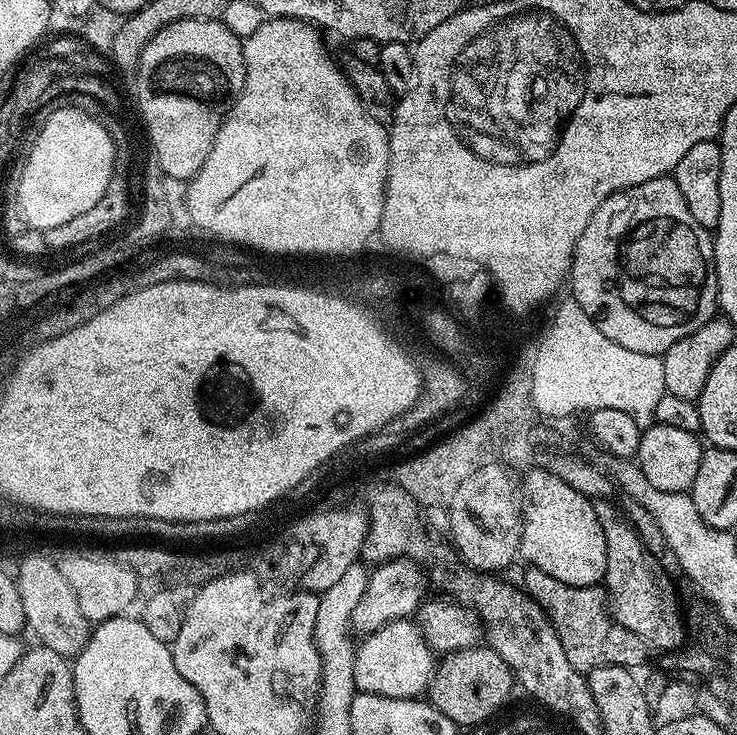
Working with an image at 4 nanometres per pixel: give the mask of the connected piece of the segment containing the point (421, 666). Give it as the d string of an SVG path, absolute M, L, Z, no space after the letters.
M415 619L392 620L361 640L364 641L355 645L352 658L352 682L356 692L373 692L399 700L414 700L427 693L438 656L426 642Z

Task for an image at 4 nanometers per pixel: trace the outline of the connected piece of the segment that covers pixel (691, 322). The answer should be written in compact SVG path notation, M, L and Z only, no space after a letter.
M671 175L659 176L650 182L639 184L637 188L627 188L624 192L615 192L610 198L606 198L606 202L602 202L602 206L598 206L598 210L594 210L594 218L590 218L582 238L578 238L576 249L572 255L571 284L571 299L576 300L578 306L582 306L582 310L586 310L586 314L594 322L594 326L598 326L598 330L602 330L602 334L606 334L606 338L610 338L610 342L618 342L618 346L626 346L626 350L634 350L637 354L659 356L666 350L670 350L670 346L674 346L674 342L678 342L678 338L686 338L686 334L694 334L694 330L698 330L698 326L706 326L706 322L710 322L717 315L716 246L713 233L707 228L698 226L698 222L694 222L690 210L686 210L686 198L682 198L682 190L678 190L676 179Z

